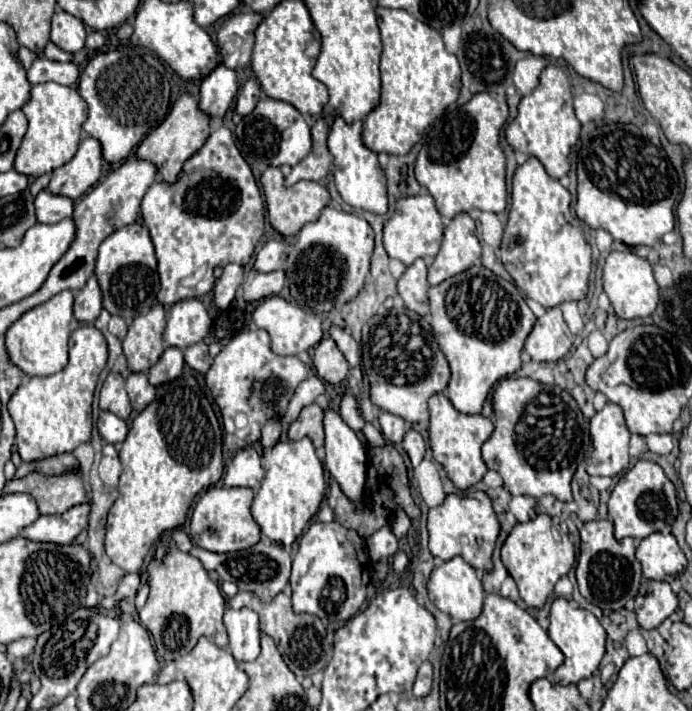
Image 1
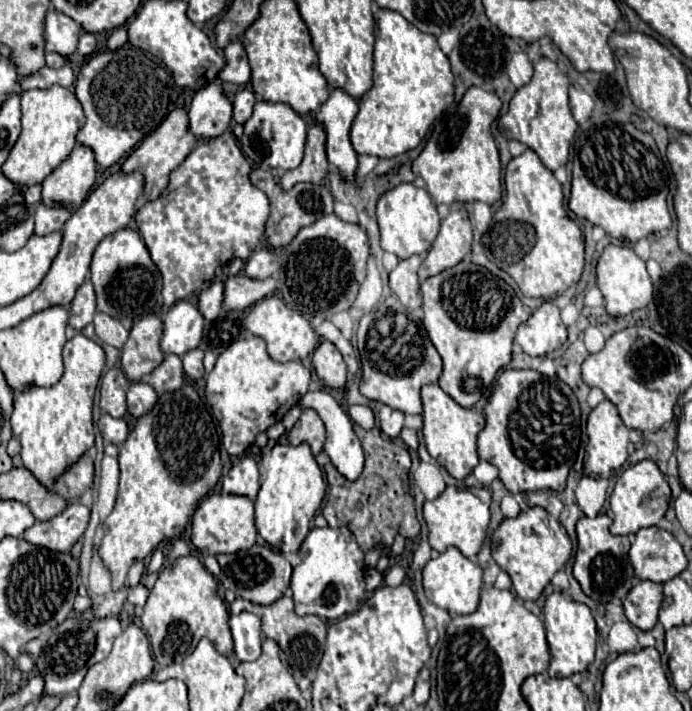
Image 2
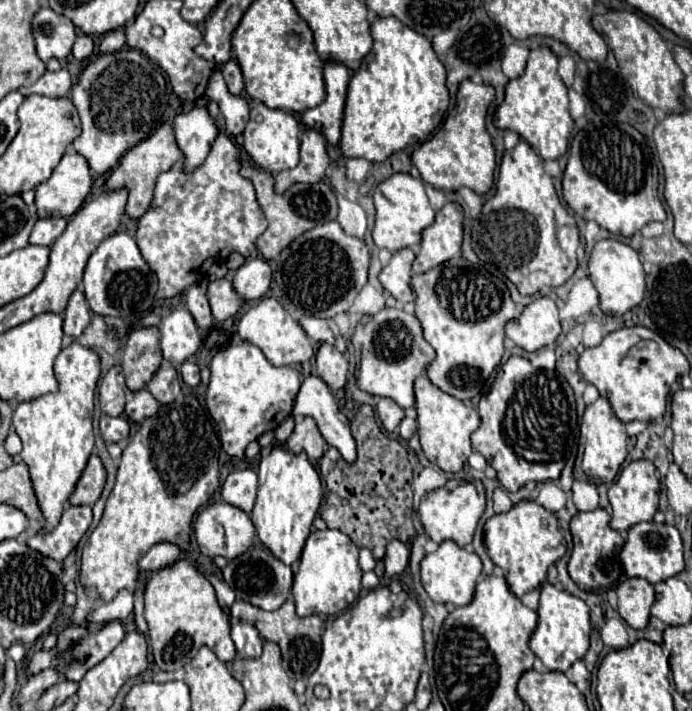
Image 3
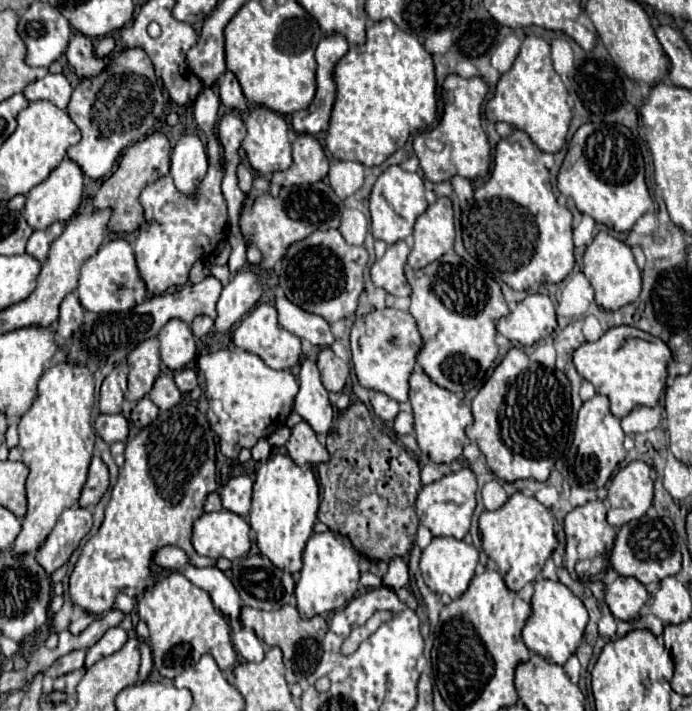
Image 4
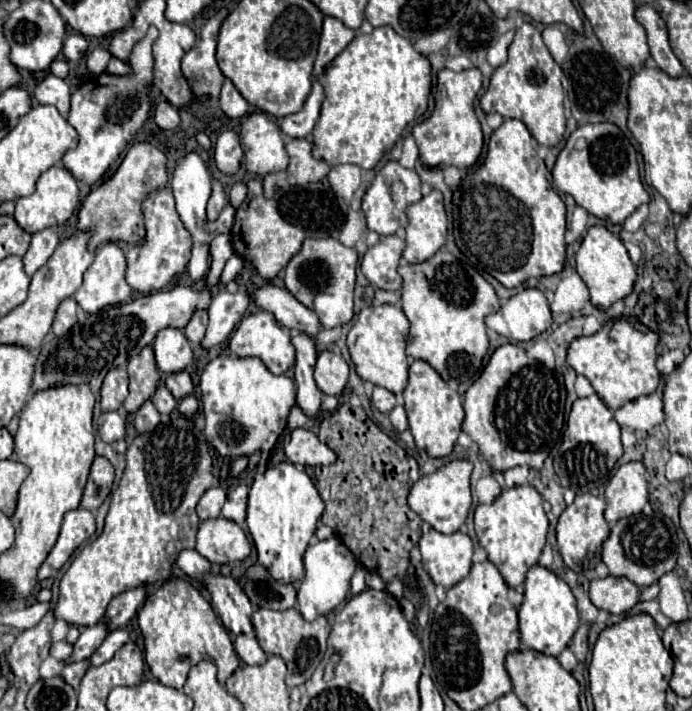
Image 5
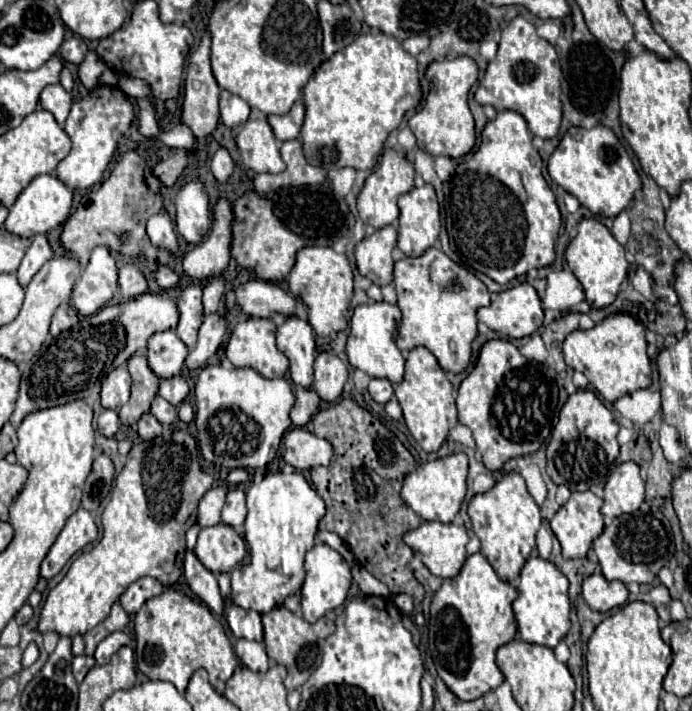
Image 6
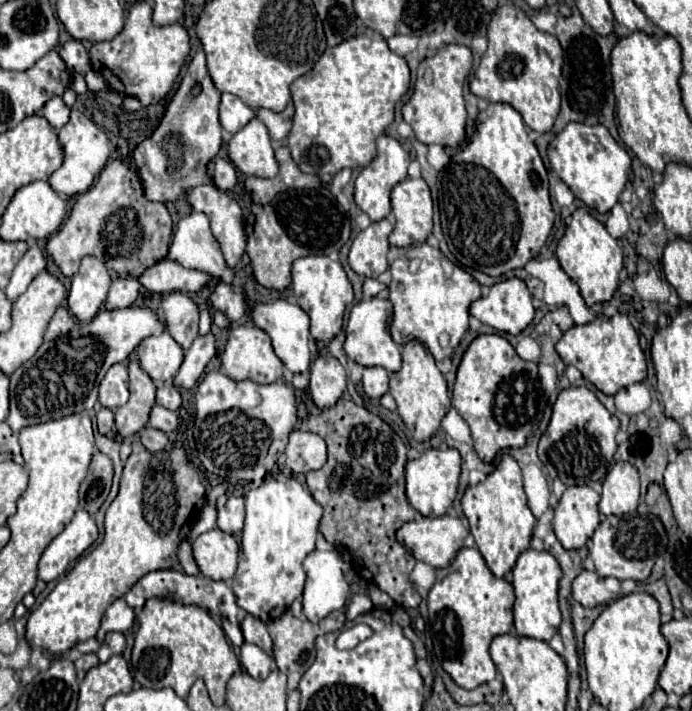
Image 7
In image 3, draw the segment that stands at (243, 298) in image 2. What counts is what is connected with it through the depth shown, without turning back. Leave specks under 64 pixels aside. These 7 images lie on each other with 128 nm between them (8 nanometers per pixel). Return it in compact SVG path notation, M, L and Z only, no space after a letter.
M226 278L208 284L208 302L210 302L212 316L216 320L226 320L238 314L238 310L242 310L244 306L244 302L234 294L232 282Z

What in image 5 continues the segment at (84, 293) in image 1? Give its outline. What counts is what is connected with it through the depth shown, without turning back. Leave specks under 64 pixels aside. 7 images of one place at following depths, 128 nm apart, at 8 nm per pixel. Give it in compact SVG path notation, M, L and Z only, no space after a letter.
M66 298L58 310L56 310L56 318L54 318L54 324L52 324L52 332L56 336L62 336L66 334L74 324L76 324L76 310L78 310L78 304L74 298Z

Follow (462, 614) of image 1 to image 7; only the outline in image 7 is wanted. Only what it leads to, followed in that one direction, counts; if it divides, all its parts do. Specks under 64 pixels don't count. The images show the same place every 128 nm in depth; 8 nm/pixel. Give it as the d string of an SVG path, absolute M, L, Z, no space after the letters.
M418 514L416 520L410 520L408 524L404 524L398 532L396 532L396 540L400 540L400 544L404 544L404 548L408 548L408 552L420 560L426 562L434 568L446 568L450 564L450 560L456 556L456 552L464 546L464 538L466 538L468 530L466 526L454 518L454 516L438 516L438 518L428 518Z

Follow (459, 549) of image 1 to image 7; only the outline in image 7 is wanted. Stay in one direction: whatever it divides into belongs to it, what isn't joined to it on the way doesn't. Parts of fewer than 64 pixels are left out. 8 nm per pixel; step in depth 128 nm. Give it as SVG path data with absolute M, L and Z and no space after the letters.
M428 448L418 458L406 464L406 496L410 504L424 516L442 516L450 508L456 496L460 478L460 462L456 448Z

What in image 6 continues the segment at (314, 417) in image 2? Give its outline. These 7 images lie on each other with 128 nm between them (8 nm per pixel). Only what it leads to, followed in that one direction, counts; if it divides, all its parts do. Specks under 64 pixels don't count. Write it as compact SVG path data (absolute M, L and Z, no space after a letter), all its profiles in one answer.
M292 428L286 438L284 462L296 470L310 470L314 466L328 466L332 458L330 442L314 436L306 428Z

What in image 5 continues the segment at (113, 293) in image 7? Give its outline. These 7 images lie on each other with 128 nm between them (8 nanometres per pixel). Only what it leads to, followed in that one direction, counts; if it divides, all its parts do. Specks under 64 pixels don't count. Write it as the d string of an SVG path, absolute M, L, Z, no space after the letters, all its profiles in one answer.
M170 186L150 194L144 200L142 210L144 210L146 238L144 238L144 244L134 246L126 252L126 280L134 292L150 294L152 290L164 288L172 280L172 276L186 270L186 264L190 260L192 238L178 218Z

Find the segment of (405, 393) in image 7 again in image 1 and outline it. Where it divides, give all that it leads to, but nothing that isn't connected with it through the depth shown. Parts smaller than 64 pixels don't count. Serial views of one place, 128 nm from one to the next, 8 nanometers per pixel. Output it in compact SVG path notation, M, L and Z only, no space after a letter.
M444 392L430 396L428 408L430 408L428 434L430 434L430 448L432 448L434 460L444 466L444 470L448 472L448 478L454 482L454 486L458 490L466 490L466 488L474 486L476 482L482 480L484 472L488 470L482 456L480 456L480 446L492 434L494 424L488 418L484 418L482 414L458 412Z

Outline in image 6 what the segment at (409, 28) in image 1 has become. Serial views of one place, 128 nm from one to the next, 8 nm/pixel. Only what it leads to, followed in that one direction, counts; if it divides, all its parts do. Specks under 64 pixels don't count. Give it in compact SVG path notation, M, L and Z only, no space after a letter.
M362 34L352 44L342 48L340 52L332 54L328 60L324 60L308 84L302 88L302 100L304 100L304 124L300 130L300 142L304 150L304 158L308 164L328 170L336 168L356 168L356 170L372 170L382 154L382 146L394 130L404 114L414 108L420 102L420 82L418 82L418 68L416 58L402 50L402 44L384 34Z

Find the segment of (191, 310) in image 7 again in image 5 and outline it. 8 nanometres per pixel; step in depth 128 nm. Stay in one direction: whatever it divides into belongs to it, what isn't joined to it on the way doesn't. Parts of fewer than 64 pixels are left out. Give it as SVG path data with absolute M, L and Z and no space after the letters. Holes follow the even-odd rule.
M218 234L210 244L210 254L212 254L212 264L206 274L204 284L208 284L208 288L214 288L218 284L218 278L222 274L226 260L234 254L232 244L230 244L230 234ZM204 310L204 312L194 312L192 320L190 320L188 326L184 328L186 338L188 338L190 342L198 344L198 342L202 340L204 332L206 332L206 324L208 324L208 312L206 312L206 310Z

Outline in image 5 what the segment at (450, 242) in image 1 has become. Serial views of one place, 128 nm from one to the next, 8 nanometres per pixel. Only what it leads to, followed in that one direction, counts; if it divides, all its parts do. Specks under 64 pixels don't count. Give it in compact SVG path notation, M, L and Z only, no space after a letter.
M432 190L422 200L414 202L406 210L406 248L404 258L410 264L418 264L434 256L446 242L446 210L442 204L442 192Z

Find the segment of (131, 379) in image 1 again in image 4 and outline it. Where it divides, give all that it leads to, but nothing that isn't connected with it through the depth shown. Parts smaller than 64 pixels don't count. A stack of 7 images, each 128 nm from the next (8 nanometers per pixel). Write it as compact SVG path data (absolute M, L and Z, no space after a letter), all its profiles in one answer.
M144 396L134 408L132 408L132 422L134 422L134 426L138 426L138 428L144 428L144 426L148 426L152 420L156 420L156 416L158 416L158 408L156 408L156 404L150 400L150 396Z

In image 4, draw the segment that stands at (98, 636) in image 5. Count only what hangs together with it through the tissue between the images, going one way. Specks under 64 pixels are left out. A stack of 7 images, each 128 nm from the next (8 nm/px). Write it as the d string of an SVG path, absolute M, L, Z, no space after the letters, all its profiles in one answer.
M76 650L76 652L70 652L66 656L62 656L60 660L56 660L56 664L50 666L50 676L62 676L66 672L72 672L72 670L78 670L84 666L84 656L86 656L86 650Z

